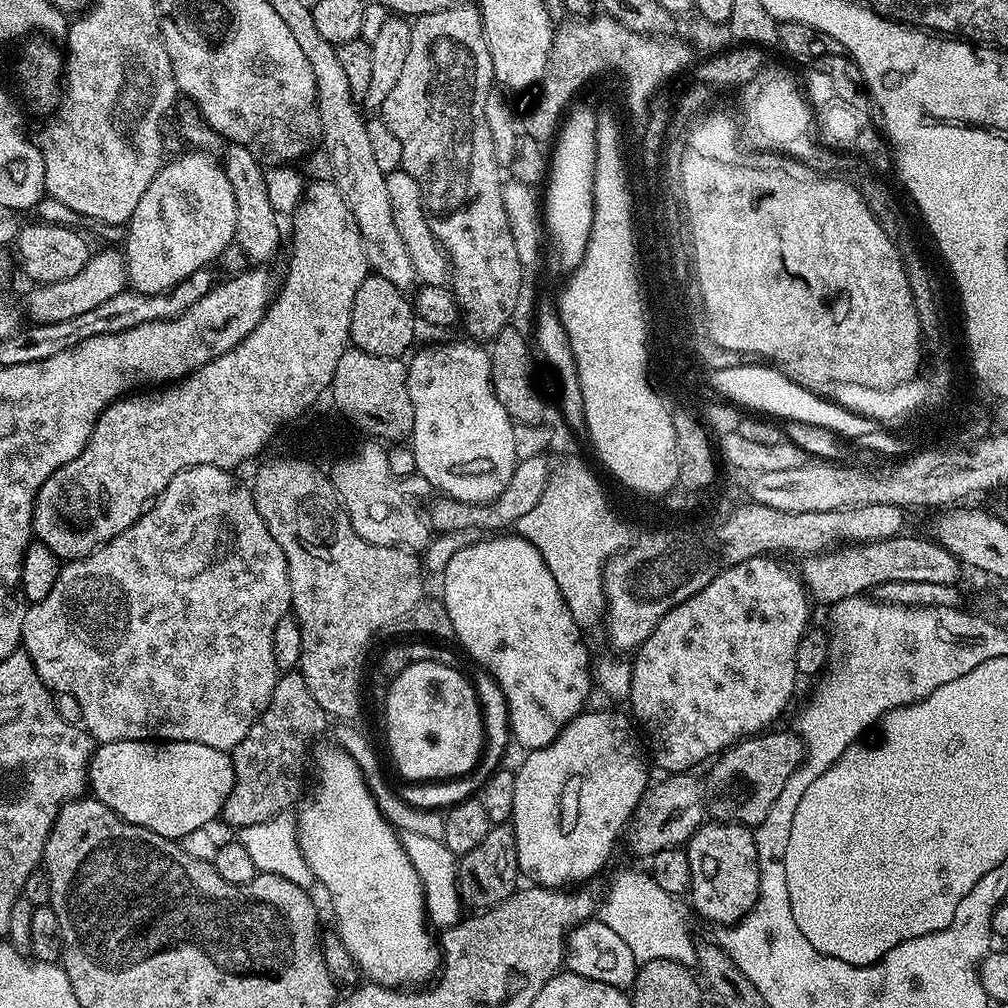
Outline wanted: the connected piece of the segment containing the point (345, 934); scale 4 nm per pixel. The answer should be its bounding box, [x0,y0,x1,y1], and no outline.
[295,747,442,988]

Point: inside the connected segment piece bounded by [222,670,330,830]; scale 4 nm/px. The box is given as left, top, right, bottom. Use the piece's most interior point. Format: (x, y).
(269, 763)

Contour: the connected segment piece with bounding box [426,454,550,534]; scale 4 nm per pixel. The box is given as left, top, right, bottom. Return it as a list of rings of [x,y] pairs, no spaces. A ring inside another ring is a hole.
[[[540,455],[534,458],[526,458],[519,461],[513,470],[513,476],[509,480],[508,488],[496,500],[482,504],[468,504],[466,501],[458,501],[447,495],[437,495],[437,500],[426,508],[428,523],[437,533],[453,532],[459,529],[468,529],[476,526],[487,534],[496,534],[501,530],[508,530],[515,525],[516,520],[538,506],[539,499],[547,490],[550,475],[548,468],[548,456]]]

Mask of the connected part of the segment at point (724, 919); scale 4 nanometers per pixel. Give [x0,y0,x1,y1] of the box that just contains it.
[689,822,760,926]

